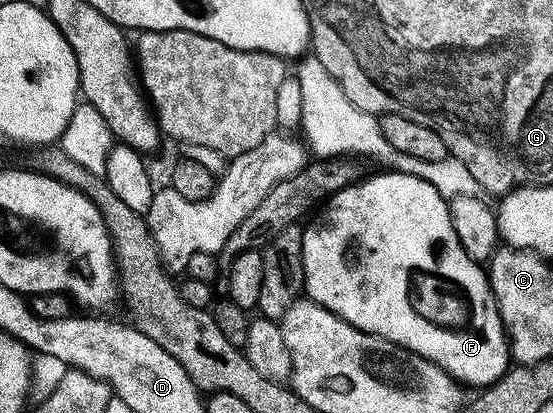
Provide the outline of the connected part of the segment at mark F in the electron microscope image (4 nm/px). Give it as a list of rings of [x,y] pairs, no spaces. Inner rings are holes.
[[[382,170],[379,176],[370,176],[359,179],[357,182],[340,189],[325,201],[322,213],[315,224],[306,224],[302,237],[304,238],[304,278],[306,279],[305,295],[324,306],[329,312],[335,312],[342,320],[347,320],[361,332],[373,336],[382,336],[393,344],[398,344],[417,356],[428,358],[436,366],[440,366],[449,376],[453,376],[459,384],[482,384],[489,386],[498,383],[501,376],[505,376],[512,364],[510,355],[510,341],[508,329],[502,318],[500,301],[495,293],[494,285],[487,269],[479,261],[472,259],[465,252],[460,238],[453,229],[453,220],[450,217],[450,205],[447,197],[441,196],[432,186],[432,182],[424,182],[424,178],[416,178],[412,174],[404,174],[391,170]]]

